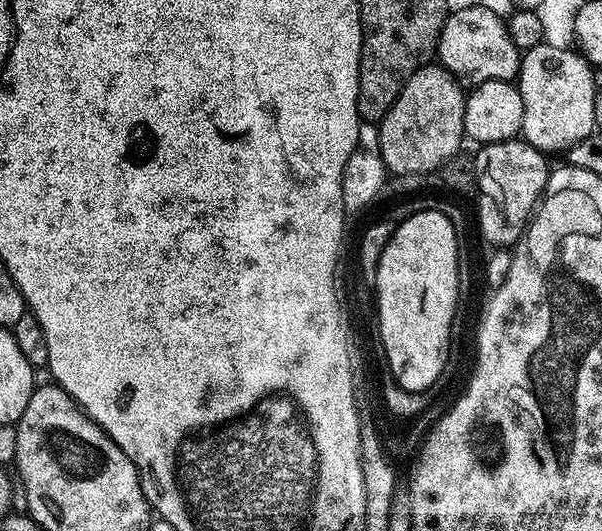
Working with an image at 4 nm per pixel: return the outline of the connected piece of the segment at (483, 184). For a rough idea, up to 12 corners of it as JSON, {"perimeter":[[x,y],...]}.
{"perimeter":[[520,137],[475,155],[477,223],[494,248],[525,234],[551,164]]}

